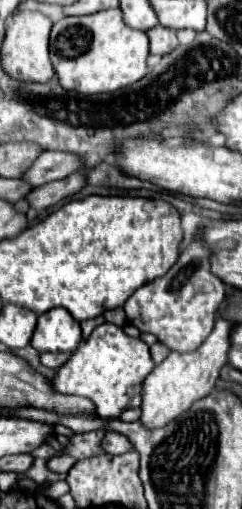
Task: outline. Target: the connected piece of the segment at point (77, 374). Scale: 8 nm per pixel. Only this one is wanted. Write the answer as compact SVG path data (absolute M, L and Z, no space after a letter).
M102 323L58 369L54 389L66 395L88 397L96 405L96 415L100 415L102 419L118 419L122 411L140 407L142 381L152 369L154 361L150 357L148 345L142 339L128 337L118 325Z

